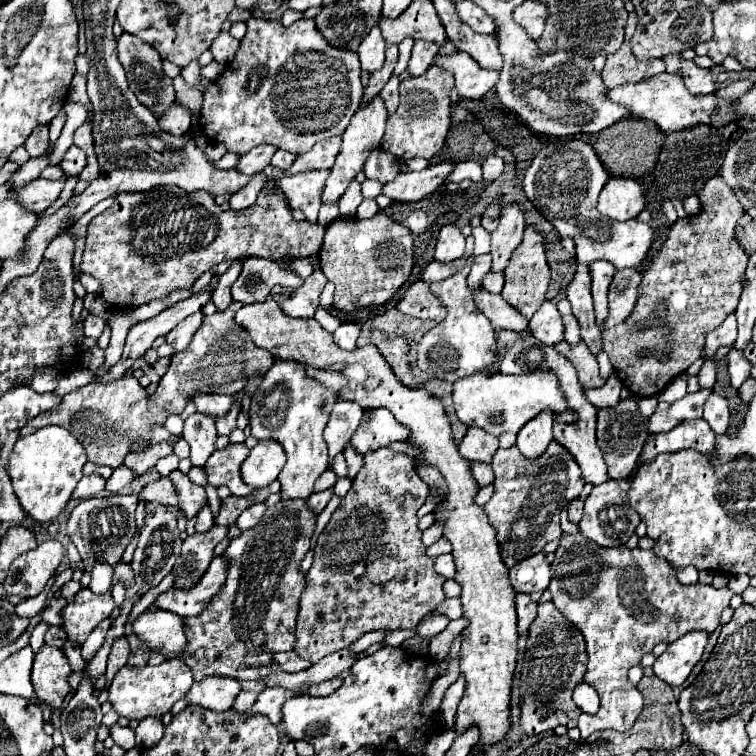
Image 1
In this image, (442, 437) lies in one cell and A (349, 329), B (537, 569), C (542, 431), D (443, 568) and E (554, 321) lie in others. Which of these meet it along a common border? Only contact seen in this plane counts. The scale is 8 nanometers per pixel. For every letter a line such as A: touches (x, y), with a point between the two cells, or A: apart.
A: touches (340, 347)
B: touches (511, 583)
C: apart
D: touches (454, 564)
E: apart

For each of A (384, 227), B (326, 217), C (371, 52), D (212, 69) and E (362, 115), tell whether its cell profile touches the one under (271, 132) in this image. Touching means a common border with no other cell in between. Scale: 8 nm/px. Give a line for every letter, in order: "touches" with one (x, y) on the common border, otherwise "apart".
A: apart
B: apart
C: touches (359, 61)
D: touches (220, 75)
E: touches (350, 119)

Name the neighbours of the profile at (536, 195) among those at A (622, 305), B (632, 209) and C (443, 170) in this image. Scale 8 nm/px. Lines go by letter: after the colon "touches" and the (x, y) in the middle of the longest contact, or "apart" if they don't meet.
A: touches (627, 267)
B: touches (606, 217)
C: apart

